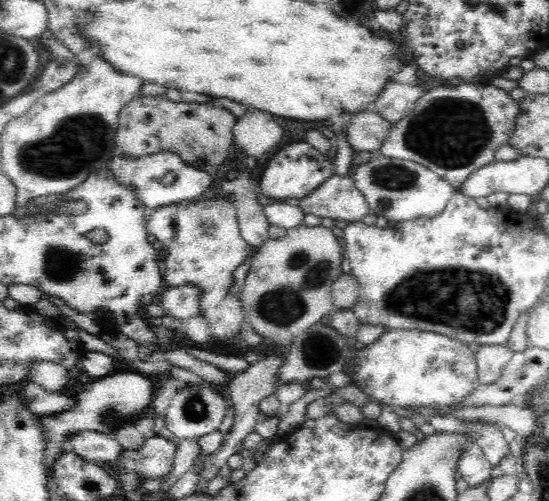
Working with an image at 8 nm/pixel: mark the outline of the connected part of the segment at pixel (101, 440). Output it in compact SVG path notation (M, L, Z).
M77 431L67 441L67 447L84 460L95 463L115 461L124 447L113 437L98 431Z

